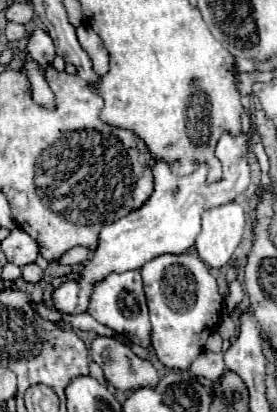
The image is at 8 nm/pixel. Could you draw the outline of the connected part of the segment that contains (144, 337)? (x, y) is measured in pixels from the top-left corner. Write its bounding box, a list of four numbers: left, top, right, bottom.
[88,271,152,347]

